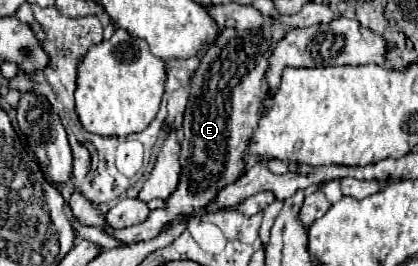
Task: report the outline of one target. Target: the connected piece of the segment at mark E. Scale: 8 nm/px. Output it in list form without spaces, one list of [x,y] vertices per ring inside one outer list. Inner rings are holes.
[[[271,24],[269,28],[257,28],[257,30],[237,30],[237,28],[225,28],[219,36],[219,40],[207,50],[207,54],[201,58],[199,68],[193,74],[191,80],[191,94],[189,94],[189,104],[185,110],[185,120],[183,120],[183,132],[185,136],[181,138],[181,180],[177,190],[165,200],[165,210],[153,210],[149,214],[149,218],[143,224],[137,226],[129,226],[129,228],[109,228],[109,224],[105,224],[105,214],[83,196],[81,190],[75,190],[69,198],[69,206],[73,210],[73,216],[83,224],[83,226],[99,226],[105,234],[113,236],[115,240],[123,242],[123,244],[133,244],[139,240],[151,240],[153,236],[157,236],[165,224],[177,220],[183,214],[191,214],[197,212],[201,208],[205,208],[217,194],[217,190],[221,190],[223,186],[235,182],[243,170],[247,168],[247,164],[243,162],[243,152],[249,144],[249,138],[259,122],[259,110],[261,110],[261,98],[267,92],[267,80],[265,80],[265,72],[269,68],[269,56],[273,54],[277,42],[281,40],[281,36],[287,34],[287,28]]]

